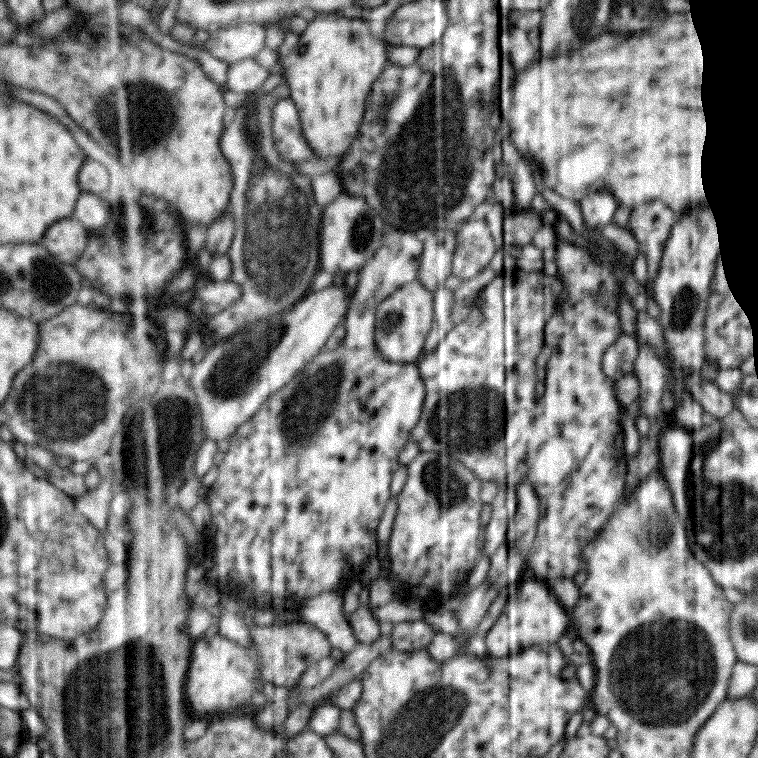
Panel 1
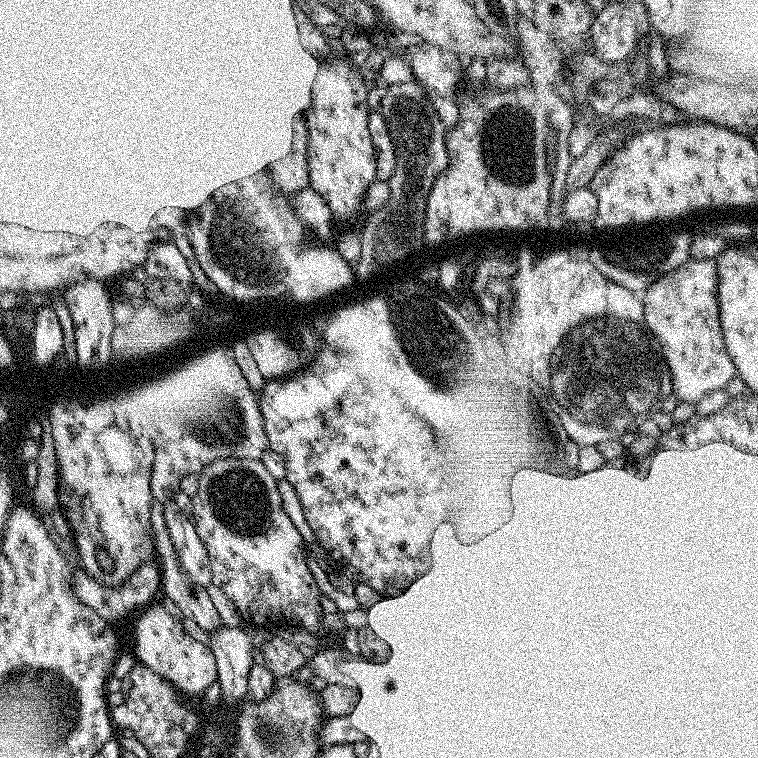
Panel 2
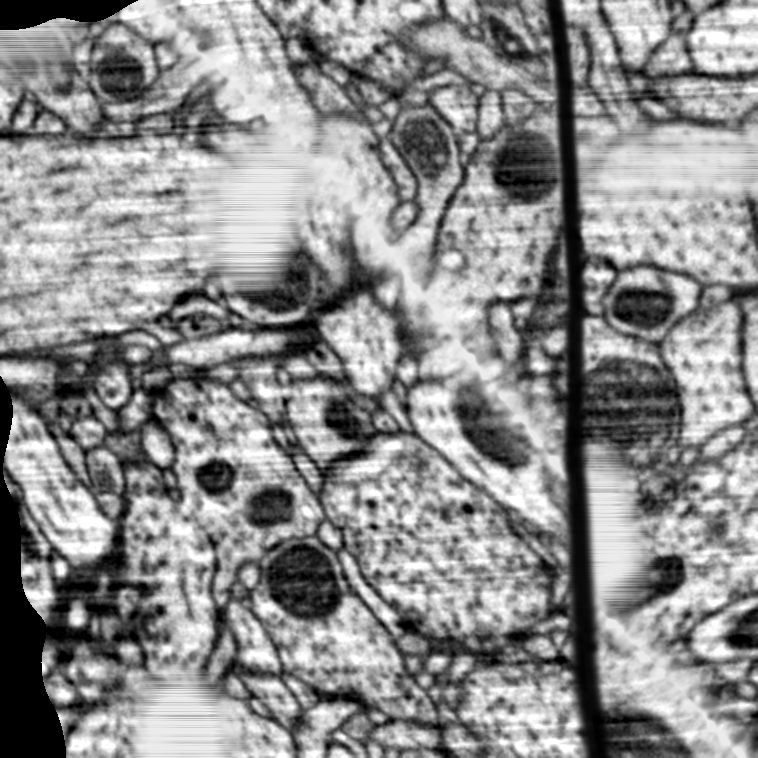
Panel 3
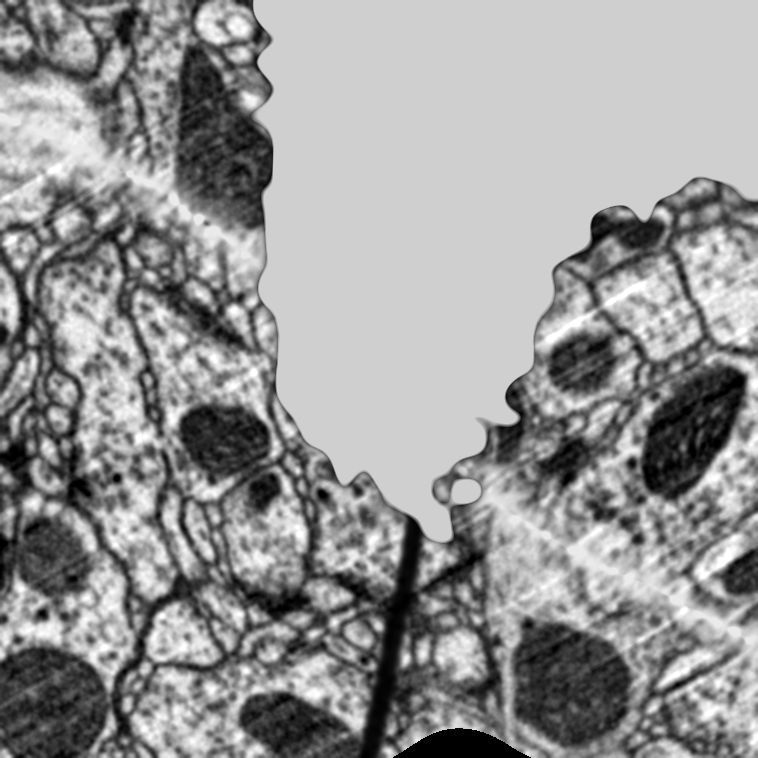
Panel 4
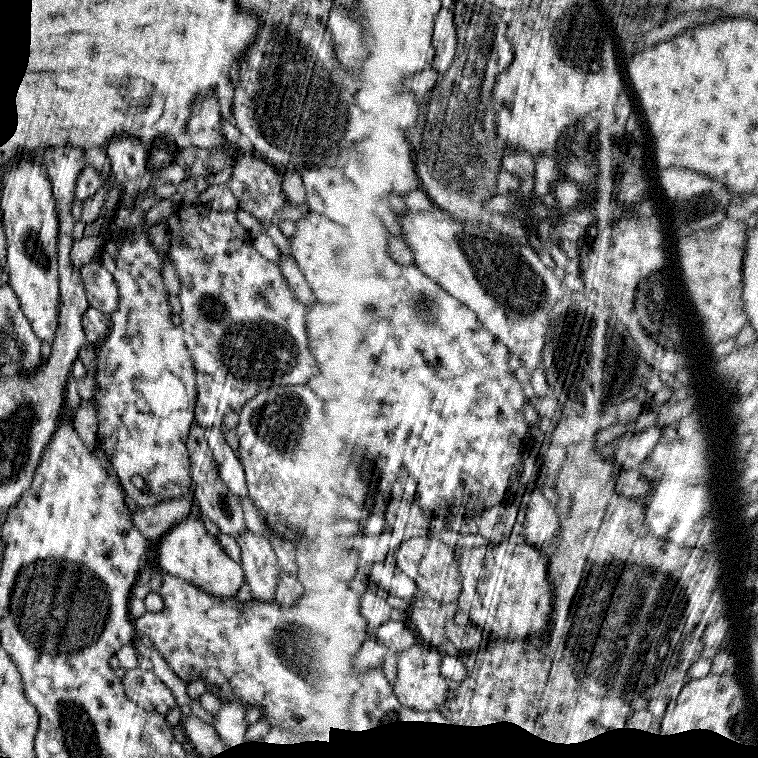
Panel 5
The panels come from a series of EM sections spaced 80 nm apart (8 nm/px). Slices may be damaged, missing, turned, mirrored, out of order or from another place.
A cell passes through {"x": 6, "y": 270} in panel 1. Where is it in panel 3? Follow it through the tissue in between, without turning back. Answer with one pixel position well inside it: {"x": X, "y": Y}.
{"x": 647, "y": 302}

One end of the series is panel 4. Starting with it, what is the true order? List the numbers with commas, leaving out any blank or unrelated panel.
4, 1, 5, 2, 3

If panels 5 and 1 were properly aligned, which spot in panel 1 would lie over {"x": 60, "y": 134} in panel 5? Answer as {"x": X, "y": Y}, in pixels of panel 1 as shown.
{"x": 661, "y": 200}

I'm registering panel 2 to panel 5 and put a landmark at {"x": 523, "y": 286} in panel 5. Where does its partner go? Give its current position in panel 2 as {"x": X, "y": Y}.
{"x": 445, "y": 352}

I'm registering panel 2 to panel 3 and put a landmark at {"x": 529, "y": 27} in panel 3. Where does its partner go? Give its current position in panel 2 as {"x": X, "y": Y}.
{"x": 521, "y": 5}

